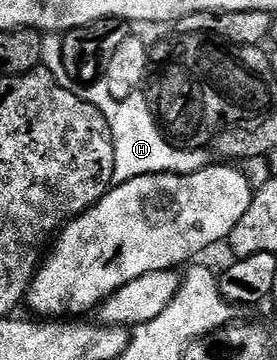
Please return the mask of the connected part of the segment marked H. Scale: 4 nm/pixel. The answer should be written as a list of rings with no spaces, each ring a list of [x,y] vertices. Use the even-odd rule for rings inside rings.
[[[45,33],[41,42],[41,58],[43,67],[56,78],[56,82],[76,92],[90,104],[97,106],[108,122],[109,132],[113,138],[113,178],[111,183],[123,184],[132,178],[147,176],[150,173],[180,173],[190,175],[196,170],[208,168],[214,162],[213,153],[206,148],[183,148],[168,140],[159,126],[146,100],[143,91],[132,90],[125,93],[123,99],[112,96],[111,85],[104,80],[91,84],[79,85],[63,66],[62,36],[59,33]]]

